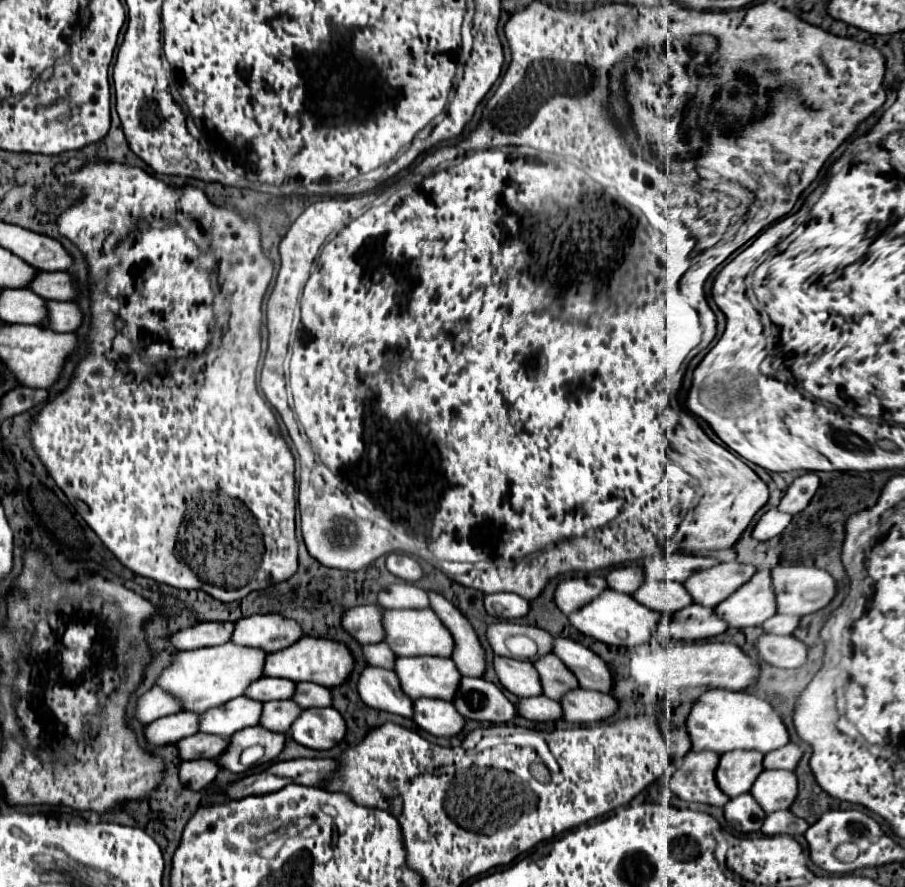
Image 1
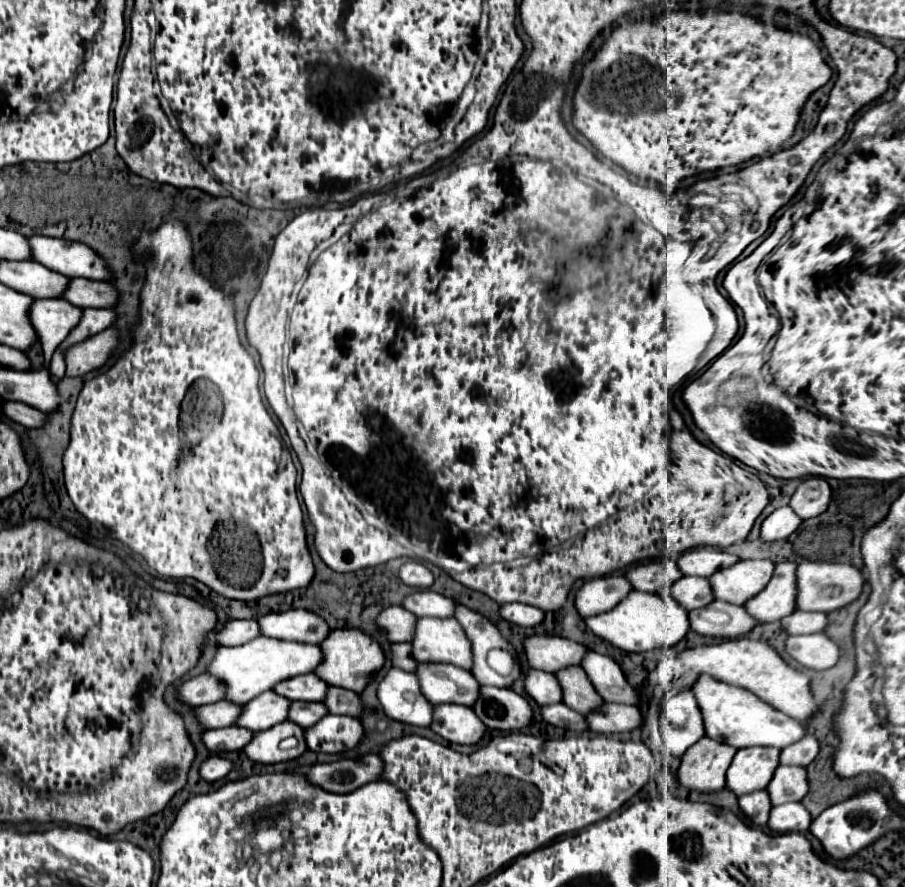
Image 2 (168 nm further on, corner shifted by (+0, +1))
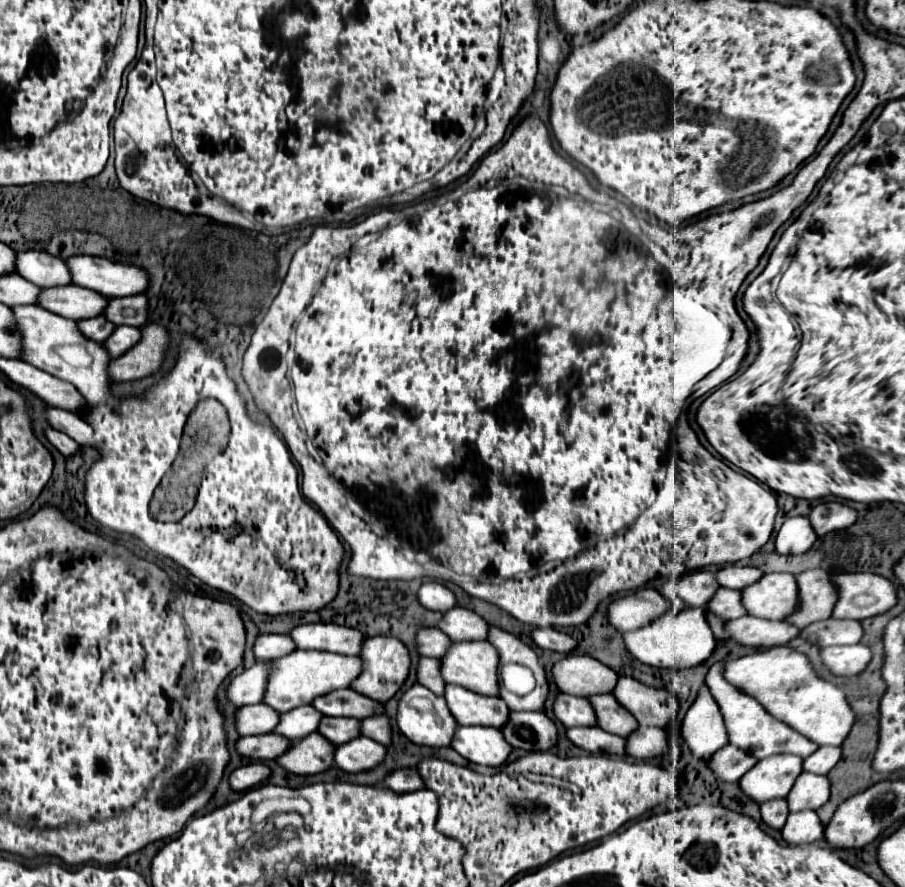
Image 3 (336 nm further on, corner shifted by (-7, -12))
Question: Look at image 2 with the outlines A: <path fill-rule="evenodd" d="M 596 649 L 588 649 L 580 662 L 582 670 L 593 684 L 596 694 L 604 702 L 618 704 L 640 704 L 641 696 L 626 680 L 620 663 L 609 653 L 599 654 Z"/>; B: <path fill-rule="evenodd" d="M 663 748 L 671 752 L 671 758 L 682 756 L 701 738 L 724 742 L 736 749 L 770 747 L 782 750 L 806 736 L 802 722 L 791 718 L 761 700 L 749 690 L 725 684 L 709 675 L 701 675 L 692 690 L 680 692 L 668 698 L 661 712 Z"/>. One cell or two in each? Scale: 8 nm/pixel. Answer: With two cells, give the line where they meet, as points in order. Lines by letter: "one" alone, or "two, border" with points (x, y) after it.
A: one
B: two, border (692, 690), (702, 717), (705, 736)

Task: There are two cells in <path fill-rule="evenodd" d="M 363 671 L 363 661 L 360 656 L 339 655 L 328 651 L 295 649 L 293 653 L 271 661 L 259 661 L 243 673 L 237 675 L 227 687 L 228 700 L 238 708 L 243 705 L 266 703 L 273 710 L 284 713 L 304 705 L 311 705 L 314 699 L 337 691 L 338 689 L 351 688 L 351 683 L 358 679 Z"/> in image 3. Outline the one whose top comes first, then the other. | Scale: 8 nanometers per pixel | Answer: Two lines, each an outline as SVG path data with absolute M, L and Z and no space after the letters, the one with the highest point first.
M295 649L293 653L276 660L271 660L273 673L269 676L263 703L273 710L284 713L304 705L311 705L314 699L337 691L351 688L351 683L358 679L363 671L360 656L339 655L328 651Z
M259 661L237 675L227 687L228 700L238 708L263 702L265 687L273 673L271 661Z

